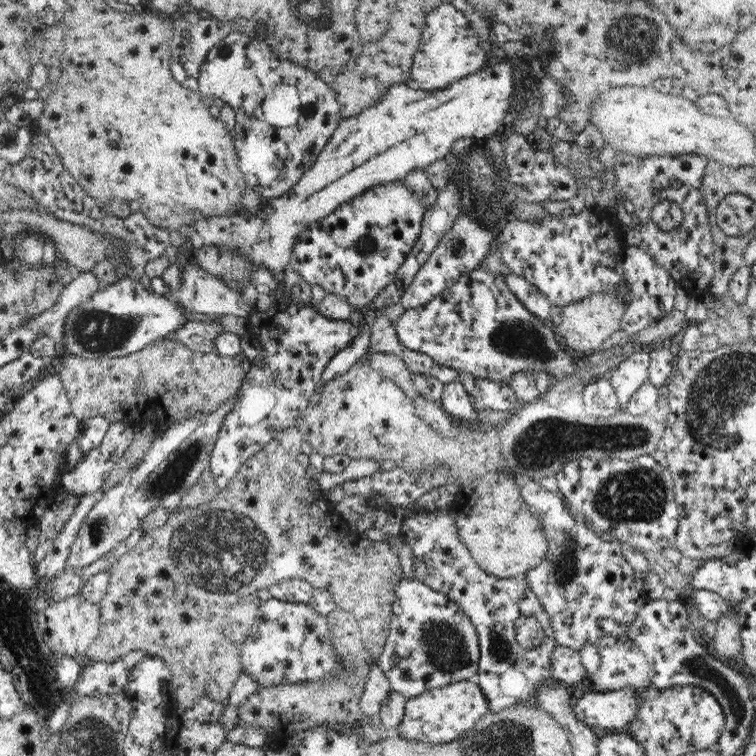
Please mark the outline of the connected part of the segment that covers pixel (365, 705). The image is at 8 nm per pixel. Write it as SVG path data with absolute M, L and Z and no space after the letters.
M376 663L373 664L359 699L359 708L362 709L365 720L378 716L382 702L390 696L390 690L388 677Z

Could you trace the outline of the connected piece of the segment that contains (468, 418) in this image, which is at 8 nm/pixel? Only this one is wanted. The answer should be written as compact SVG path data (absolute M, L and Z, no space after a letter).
M454 380L451 383L445 383L442 391L442 406L451 416L468 423L474 423L481 419L474 409L470 393L466 391L464 385L460 384L460 381Z

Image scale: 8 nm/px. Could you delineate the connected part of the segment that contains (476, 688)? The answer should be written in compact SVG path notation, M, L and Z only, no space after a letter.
M458 681L452 684L427 690L420 696L407 699L404 718L396 735L414 741L442 744L474 729L490 713L488 699L480 685L470 681Z

